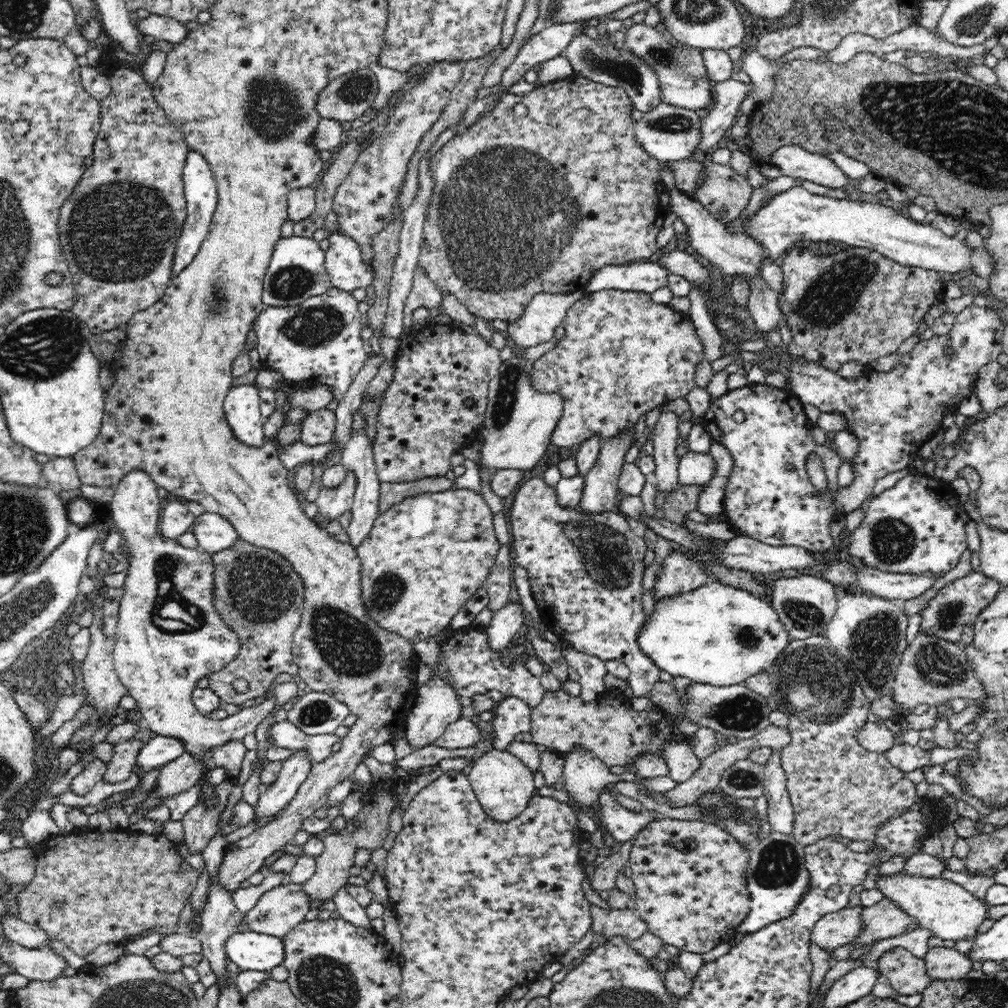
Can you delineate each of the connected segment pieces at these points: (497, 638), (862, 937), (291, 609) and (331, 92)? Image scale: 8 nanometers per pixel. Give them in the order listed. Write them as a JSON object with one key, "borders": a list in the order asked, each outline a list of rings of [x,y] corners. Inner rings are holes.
{"borders":[[[[522,602],[509,603],[499,612],[494,613],[490,625],[486,627],[490,649],[496,653],[506,651],[511,646],[512,638],[519,632],[522,624],[526,623],[526,619]]],[[[884,897],[874,906],[862,908],[862,925],[864,930],[850,943],[871,944],[874,940],[882,940],[901,935],[915,920],[902,911],[896,903]]],[[[240,538],[235,540],[235,543],[225,551],[211,553],[211,557],[214,565],[214,608],[224,619],[224,625],[230,627],[238,635],[240,652],[228,666],[218,672],[211,672],[207,676],[208,688],[213,690],[224,704],[241,706],[250,698],[263,696],[278,674],[297,674],[298,667],[293,660],[293,640],[294,632],[300,627],[303,614],[304,581],[294,571],[292,564],[282,555],[269,552],[266,548],[254,546]],[[236,678],[244,678],[248,682],[249,690],[247,692],[237,692],[232,687],[232,682]]],[[[360,68],[331,80],[317,98],[320,119],[331,119],[348,126],[371,108],[378,94],[377,76],[369,68]]]]}

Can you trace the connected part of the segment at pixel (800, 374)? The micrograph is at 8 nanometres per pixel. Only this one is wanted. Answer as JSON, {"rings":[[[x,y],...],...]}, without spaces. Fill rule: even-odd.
{"rings":[[[972,303],[956,314],[954,326],[948,334],[919,341],[890,371],[870,372],[868,377],[842,378],[837,371],[795,355],[796,360],[791,361],[788,373],[794,395],[803,404],[813,404],[821,412],[844,415],[847,430],[859,440],[857,455],[851,464],[853,483],[847,487],[838,486],[832,494],[827,492],[828,480],[821,458],[812,452],[805,460],[808,479],[820,495],[832,497],[838,514],[846,515],[864,506],[876,480],[906,468],[919,448],[942,428],[942,418],[955,412],[958,402],[974,394],[977,372],[1003,352],[1001,340],[1005,324],[997,314],[991,308]],[[946,346],[953,348],[955,355],[945,355]]]}

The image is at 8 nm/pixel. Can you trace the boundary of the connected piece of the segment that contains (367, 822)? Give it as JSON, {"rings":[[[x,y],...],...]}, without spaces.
{"rings":[[[393,779],[376,782],[373,787],[363,794],[362,808],[354,818],[348,818],[346,826],[340,830],[340,834],[328,834],[324,837],[323,852],[315,857],[316,870],[315,873],[303,883],[303,889],[309,896],[309,910],[318,910],[318,900],[330,900],[334,898],[334,892],[345,887],[350,877],[350,870],[354,865],[354,853],[357,848],[367,848],[373,851],[375,848],[384,846],[384,840],[391,834],[388,818],[390,811],[396,804],[396,785]]]}

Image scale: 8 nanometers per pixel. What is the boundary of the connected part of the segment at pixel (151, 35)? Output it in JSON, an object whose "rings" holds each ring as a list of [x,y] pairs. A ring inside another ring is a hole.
{"rings":[[[154,14],[142,20],[138,19],[136,27],[149,40],[174,44],[182,42],[188,34],[187,28],[182,25],[182,22],[178,22],[178,19]]]}

